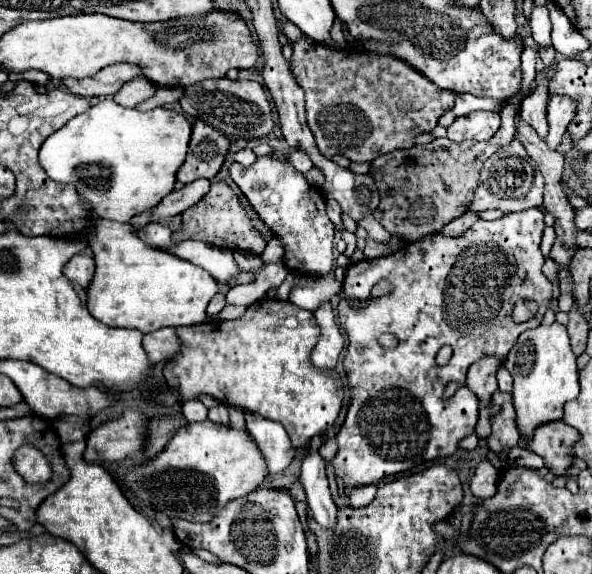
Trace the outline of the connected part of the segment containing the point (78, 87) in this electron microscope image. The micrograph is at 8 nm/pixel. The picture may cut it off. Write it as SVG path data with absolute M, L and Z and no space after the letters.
M114 63L104 67L92 77L64 79L62 83L80 97L110 97L110 95L116 95L118 89L134 77L142 77L140 67L130 63Z

